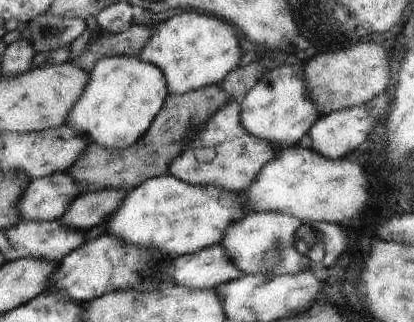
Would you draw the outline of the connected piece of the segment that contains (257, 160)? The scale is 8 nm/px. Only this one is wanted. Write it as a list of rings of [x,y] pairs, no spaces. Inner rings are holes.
[[[228,100],[205,124],[199,126],[199,130],[195,130],[193,138],[183,148],[183,154],[171,162],[170,174],[195,186],[215,186],[219,190],[235,193],[247,190],[263,166],[271,162],[283,148],[261,138],[250,139],[247,130],[243,130],[242,119],[239,118],[241,113],[240,104]]]

